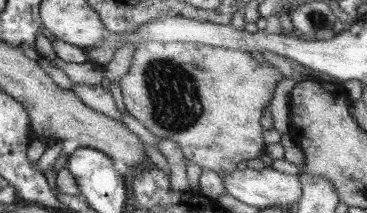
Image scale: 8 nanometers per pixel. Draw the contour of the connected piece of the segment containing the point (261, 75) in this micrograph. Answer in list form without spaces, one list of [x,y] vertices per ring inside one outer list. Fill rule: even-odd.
[[[139,42],[133,61],[126,74],[121,76],[119,85],[122,91],[123,103],[125,103],[125,110],[131,114],[138,122],[143,124],[147,130],[153,133],[156,137],[165,137],[165,139],[173,139],[175,143],[179,143],[181,151],[185,160],[199,165],[203,169],[215,171],[223,178],[229,175],[229,171],[235,171],[239,163],[249,161],[249,159],[259,159],[265,153],[265,140],[263,139],[263,127],[259,125],[259,119],[263,115],[263,109],[267,107],[267,101],[273,99],[273,91],[277,87],[277,83],[281,81],[281,72],[273,64],[268,63],[264,59],[255,61],[251,54],[241,51],[226,49],[223,47],[210,47],[201,43],[188,42]]]

